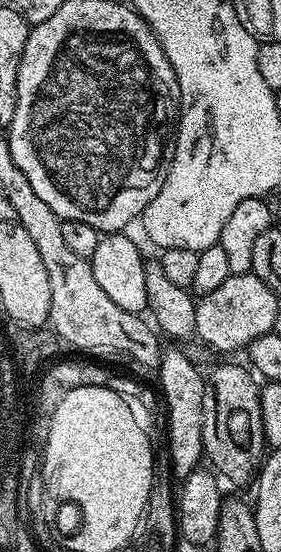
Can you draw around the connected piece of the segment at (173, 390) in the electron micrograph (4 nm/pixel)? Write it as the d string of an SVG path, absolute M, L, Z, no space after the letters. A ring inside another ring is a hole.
M167 346L162 353L162 360L158 362L156 374L158 374L158 383L161 398L166 398L166 431L164 430L164 438L168 444L170 451L170 467L173 474L179 480L184 480L191 475L193 471L199 470L200 464L203 462L204 452L202 449L202 438L204 437L204 385L206 384L203 372L198 372L198 367L180 351L179 346Z

